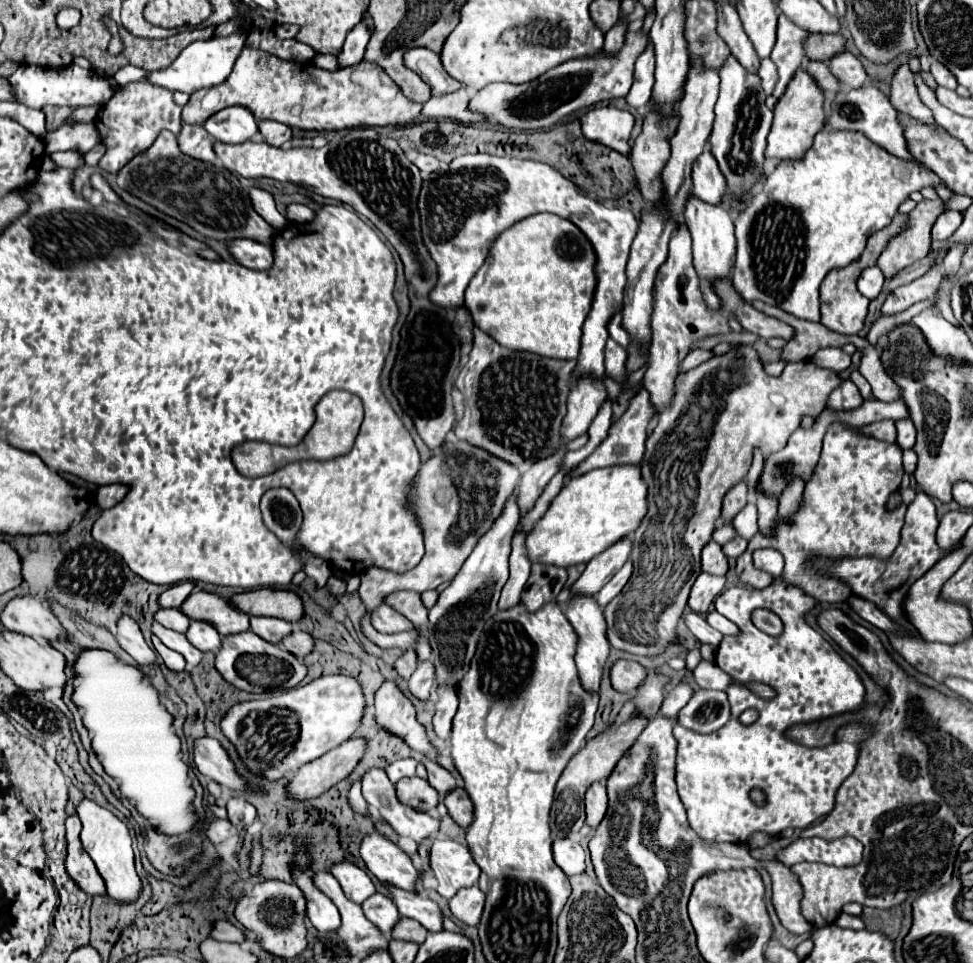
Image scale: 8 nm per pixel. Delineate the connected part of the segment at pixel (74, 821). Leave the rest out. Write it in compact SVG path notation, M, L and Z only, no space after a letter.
M77 815L67 817L65 825L67 825L67 841L81 841L79 839L79 833L81 833L81 821L79 821L79 817Z

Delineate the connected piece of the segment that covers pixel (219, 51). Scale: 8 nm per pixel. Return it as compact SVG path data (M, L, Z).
M229 35L229 37L213 37L209 41L193 41L189 47L183 49L183 53L175 59L175 63L163 71L153 71L149 75L149 81L161 87L167 87L171 91L185 91L195 93L203 87L215 87L221 85L229 75L231 69L243 49L245 35Z

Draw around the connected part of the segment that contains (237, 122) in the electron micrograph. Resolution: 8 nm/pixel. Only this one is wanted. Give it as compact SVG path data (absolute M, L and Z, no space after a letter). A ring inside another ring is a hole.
M241 105L221 109L219 113L211 115L203 127L207 129L209 135L213 135L217 141L223 143L243 143L255 137L257 133L253 113Z

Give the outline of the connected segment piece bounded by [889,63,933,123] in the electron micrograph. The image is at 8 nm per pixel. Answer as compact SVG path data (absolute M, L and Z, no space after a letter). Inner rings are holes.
M901 65L891 81L891 103L897 111L903 111L923 123L931 123L933 115L931 111L923 105L923 101L919 101L915 83L913 83L913 73L909 69L909 65Z

